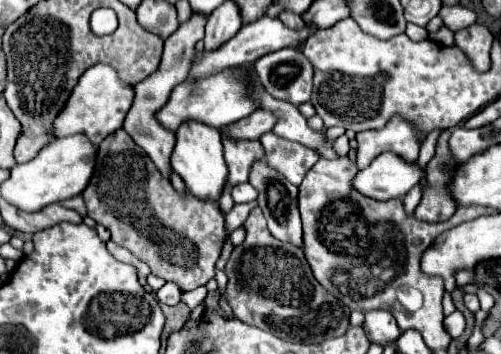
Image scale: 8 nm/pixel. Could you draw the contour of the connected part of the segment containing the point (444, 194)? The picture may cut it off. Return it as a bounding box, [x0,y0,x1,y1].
[414,131,458,221]

